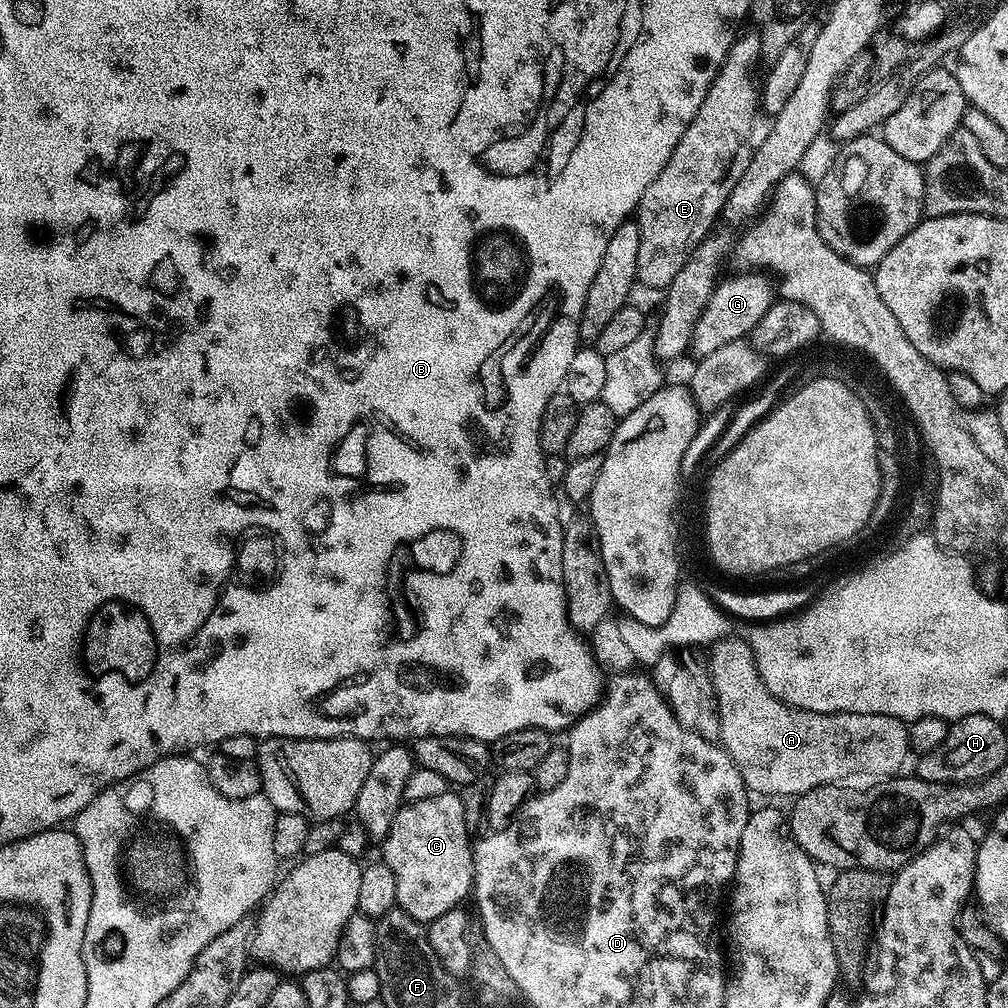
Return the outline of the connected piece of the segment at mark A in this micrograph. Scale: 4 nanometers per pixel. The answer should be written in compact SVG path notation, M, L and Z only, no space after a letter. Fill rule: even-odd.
M721 638L711 645L712 653L706 669L712 680L717 714L720 716L720 738L728 757L736 763L742 782L749 793L760 796L795 798L824 784L840 784L847 776L892 778L901 771L904 759L910 756L908 724L886 714L854 714L853 712L807 712L782 703L762 682L758 666L747 639Z

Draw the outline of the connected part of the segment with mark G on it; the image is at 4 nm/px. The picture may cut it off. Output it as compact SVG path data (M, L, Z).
M756 270L748 271L752 272L744 272L741 274L741 276L732 276L729 278L729 280L728 277L721 279L720 283L717 284L716 289L714 290L714 294L712 295L712 297L710 298L710 302L706 306L706 310L702 310L702 318L700 318L696 323L696 326L694 328L694 334L692 335L691 351L693 353L696 352L695 355L697 357L702 357L705 356L706 354L714 354L714 350L718 350L718 346L726 346L727 344L729 344L730 342L734 342L735 340L744 340L745 337L749 335L749 333L752 333L752 331L754 330L754 326L758 326L758 322L762 322L762 318L766 314L766 310L770 310L770 306L776 303L778 299L778 292L777 289L774 287L774 284L773 284L774 289L772 289L771 282L768 281L766 277L764 277L767 275L761 274L759 271Z

